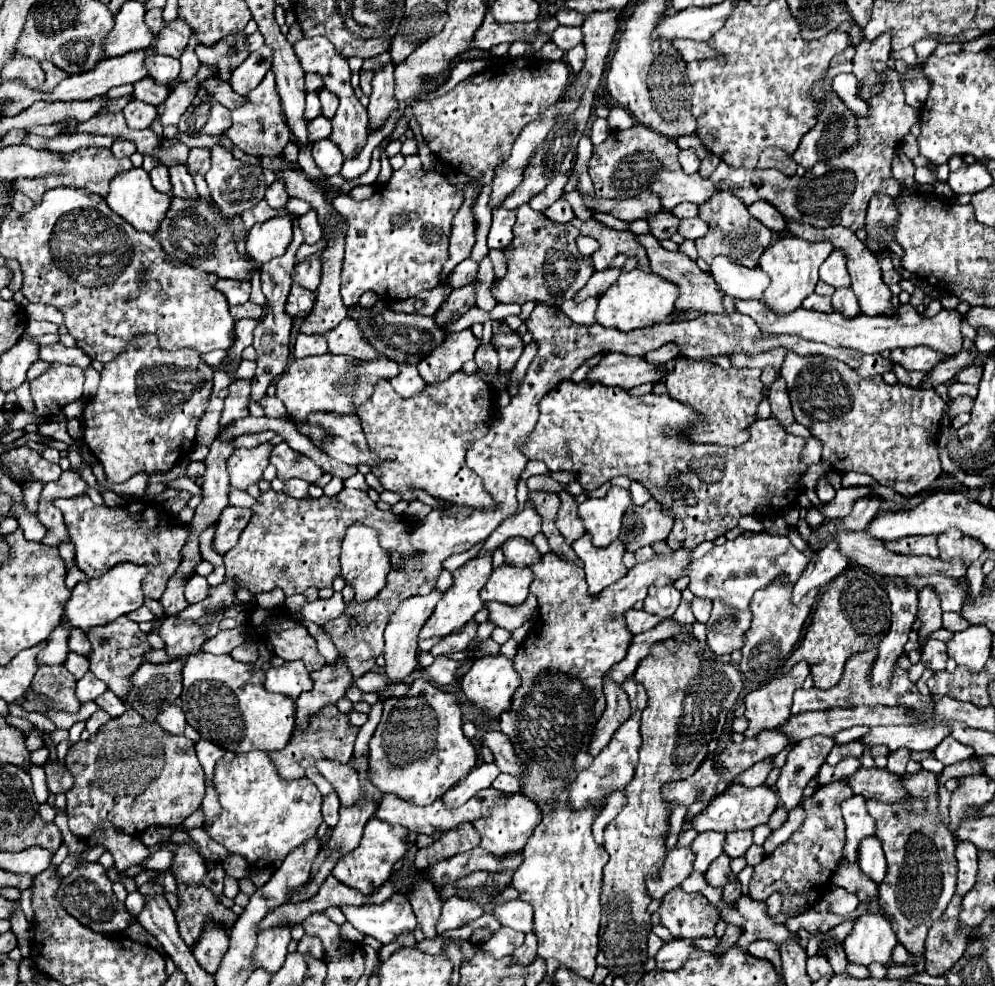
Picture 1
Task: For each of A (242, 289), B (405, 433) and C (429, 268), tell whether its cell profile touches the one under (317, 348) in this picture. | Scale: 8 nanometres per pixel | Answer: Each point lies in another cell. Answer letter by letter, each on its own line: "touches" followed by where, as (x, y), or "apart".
A: apart
B: apart
C: apart

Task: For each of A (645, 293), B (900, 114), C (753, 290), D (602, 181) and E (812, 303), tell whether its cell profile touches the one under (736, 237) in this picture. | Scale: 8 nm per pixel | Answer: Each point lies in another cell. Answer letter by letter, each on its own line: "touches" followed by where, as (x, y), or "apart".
A: apart
B: touches (735, 196)
C: touches (733, 261)
D: touches (709, 198)
E: apart

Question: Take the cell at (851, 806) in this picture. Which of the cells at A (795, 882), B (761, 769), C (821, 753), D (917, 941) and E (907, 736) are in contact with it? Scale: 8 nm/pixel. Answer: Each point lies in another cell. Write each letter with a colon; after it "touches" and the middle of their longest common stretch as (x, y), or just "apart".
A: touches (844, 827)
B: apart
C: apart
D: touches (871, 816)
E: apart

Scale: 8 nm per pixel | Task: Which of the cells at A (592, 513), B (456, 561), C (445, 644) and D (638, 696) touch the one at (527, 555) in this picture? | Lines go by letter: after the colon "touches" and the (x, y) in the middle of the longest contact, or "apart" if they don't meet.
A: apart
B: apart
C: apart
D: apart

